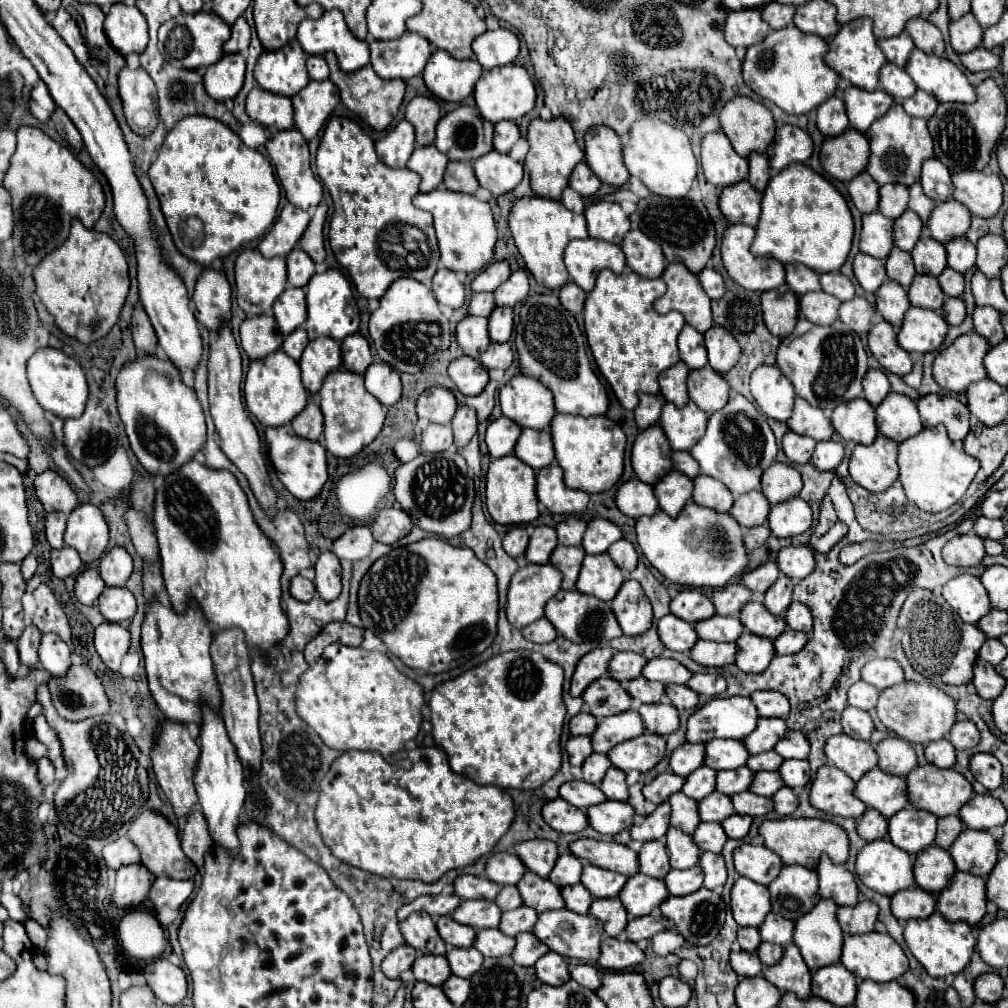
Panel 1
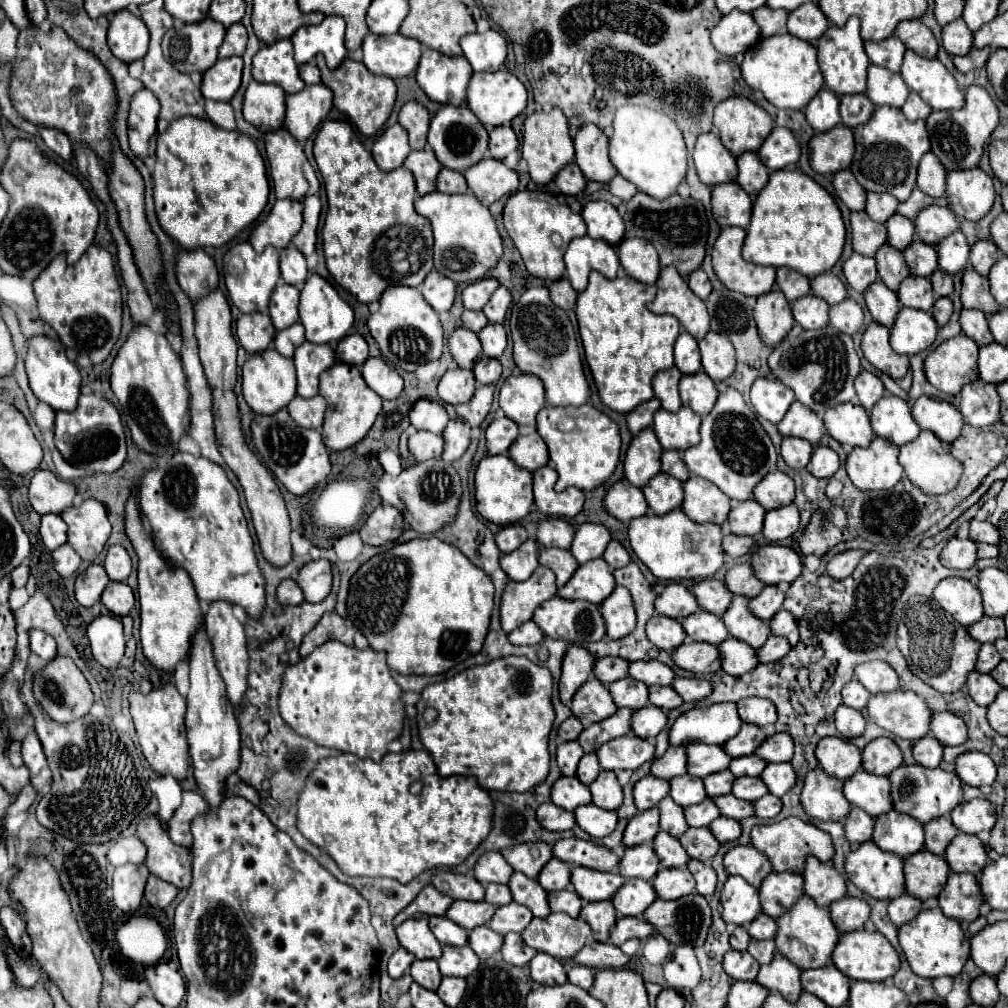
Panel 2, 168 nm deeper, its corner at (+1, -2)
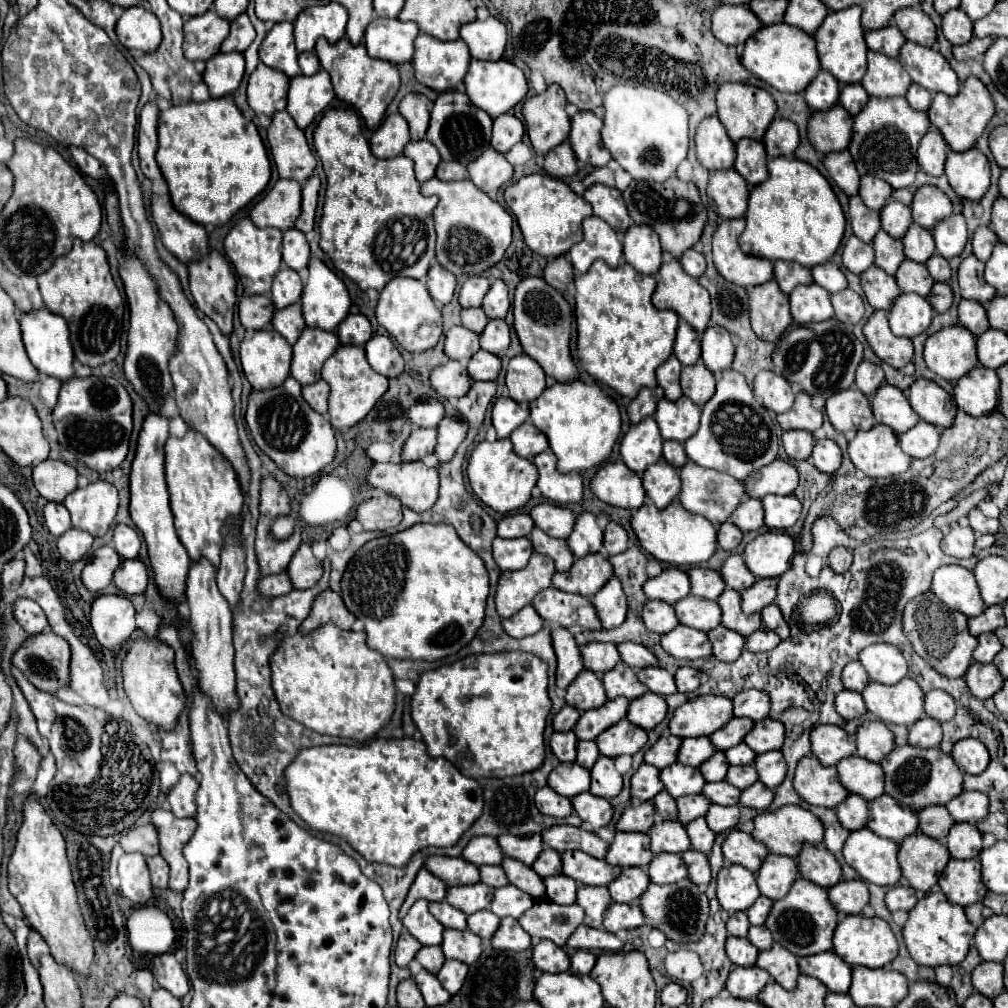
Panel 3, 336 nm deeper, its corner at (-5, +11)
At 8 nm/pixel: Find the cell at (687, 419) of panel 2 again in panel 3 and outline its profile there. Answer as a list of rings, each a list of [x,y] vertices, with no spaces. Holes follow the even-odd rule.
[[[682,396],[674,402],[662,398],[658,400],[656,408],[656,422],[660,428],[660,434],[664,440],[678,440],[686,442],[686,438],[694,436],[698,432],[698,418],[702,408],[690,402],[690,398]]]

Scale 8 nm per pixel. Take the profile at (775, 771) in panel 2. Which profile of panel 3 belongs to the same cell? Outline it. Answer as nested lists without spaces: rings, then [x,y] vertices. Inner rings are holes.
[[[780,750],[758,754],[754,764],[758,770],[760,782],[764,782],[768,788],[776,788],[782,782],[782,778],[786,776],[786,760],[782,758]]]

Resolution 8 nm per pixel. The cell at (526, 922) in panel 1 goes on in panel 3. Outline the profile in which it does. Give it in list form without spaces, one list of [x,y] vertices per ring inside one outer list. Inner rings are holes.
[[[508,884],[508,886],[502,886],[496,890],[490,910],[500,918],[508,916],[520,918],[524,914],[524,910],[530,910],[532,904],[534,904],[534,900],[530,898],[530,894]]]

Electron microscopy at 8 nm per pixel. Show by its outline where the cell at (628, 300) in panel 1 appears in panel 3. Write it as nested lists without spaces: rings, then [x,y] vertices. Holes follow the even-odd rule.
[[[596,260],[586,274],[576,276],[578,356],[582,368],[626,398],[636,398],[644,386],[656,386],[656,368],[672,356],[678,314],[674,310],[658,310],[652,304],[654,290],[656,280],[636,272],[626,262],[610,268]]]

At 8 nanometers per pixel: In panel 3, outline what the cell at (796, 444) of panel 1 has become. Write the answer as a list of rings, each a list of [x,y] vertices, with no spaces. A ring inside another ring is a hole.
[[[790,430],[782,434],[782,444],[792,460],[808,460],[814,448],[814,436],[808,430]]]

